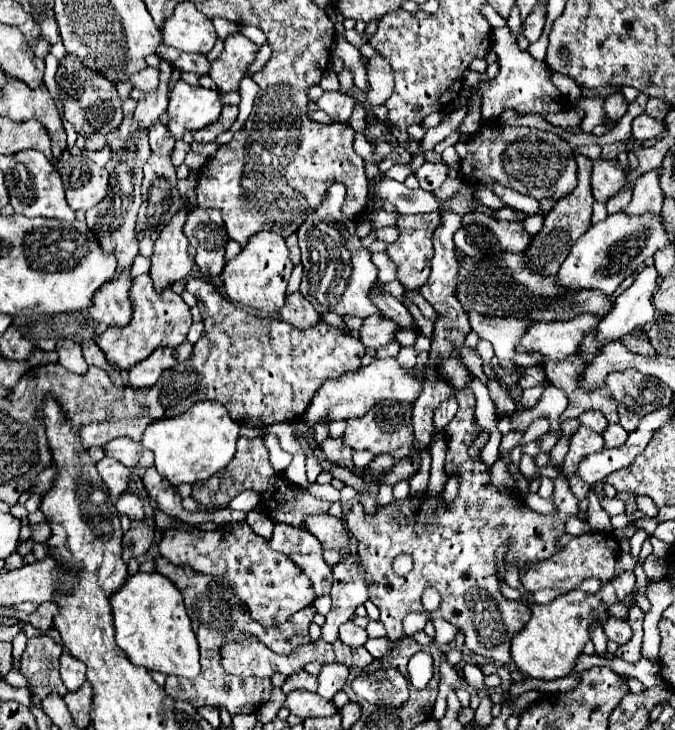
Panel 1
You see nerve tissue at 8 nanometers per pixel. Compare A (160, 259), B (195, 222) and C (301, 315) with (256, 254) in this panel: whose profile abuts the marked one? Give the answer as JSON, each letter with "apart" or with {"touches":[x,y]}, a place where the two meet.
{"A":"apart","B":{"touches":[222,268]},"C":{"touches":[282,306]}}

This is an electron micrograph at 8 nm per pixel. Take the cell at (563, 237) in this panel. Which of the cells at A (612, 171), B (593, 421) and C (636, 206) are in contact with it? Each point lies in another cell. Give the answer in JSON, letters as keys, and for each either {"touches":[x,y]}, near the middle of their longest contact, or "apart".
{"A":{"touches":[591,182]},"B":"apart","C":"apart"}

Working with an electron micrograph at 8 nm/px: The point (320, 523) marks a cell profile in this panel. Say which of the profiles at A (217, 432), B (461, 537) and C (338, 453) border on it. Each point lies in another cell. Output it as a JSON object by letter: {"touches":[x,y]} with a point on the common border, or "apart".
{"A":"apart","B":{"touches":[347,528]},"C":"apart"}

